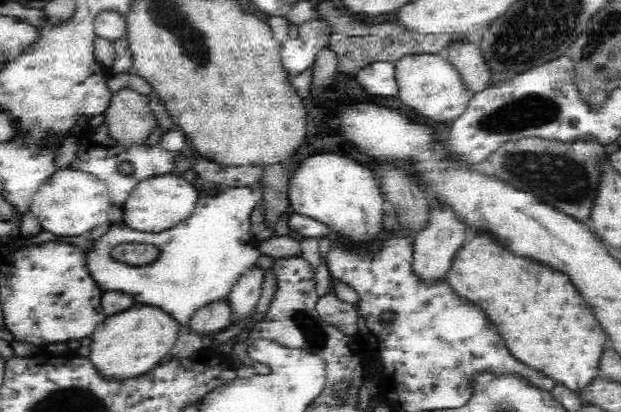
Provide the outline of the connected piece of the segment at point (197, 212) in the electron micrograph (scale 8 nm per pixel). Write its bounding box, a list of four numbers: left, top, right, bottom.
[85,179,263,325]

